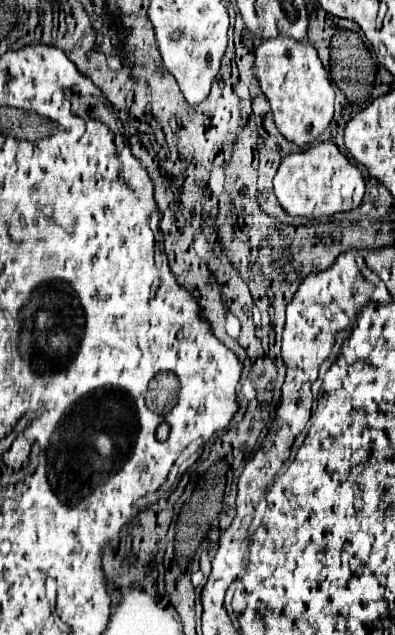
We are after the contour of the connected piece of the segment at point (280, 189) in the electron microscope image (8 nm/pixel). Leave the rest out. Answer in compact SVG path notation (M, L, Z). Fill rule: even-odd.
M314 142L300 152L288 154L276 170L274 194L290 216L320 218L336 212L348 212L360 206L366 184L356 168L334 142Z

